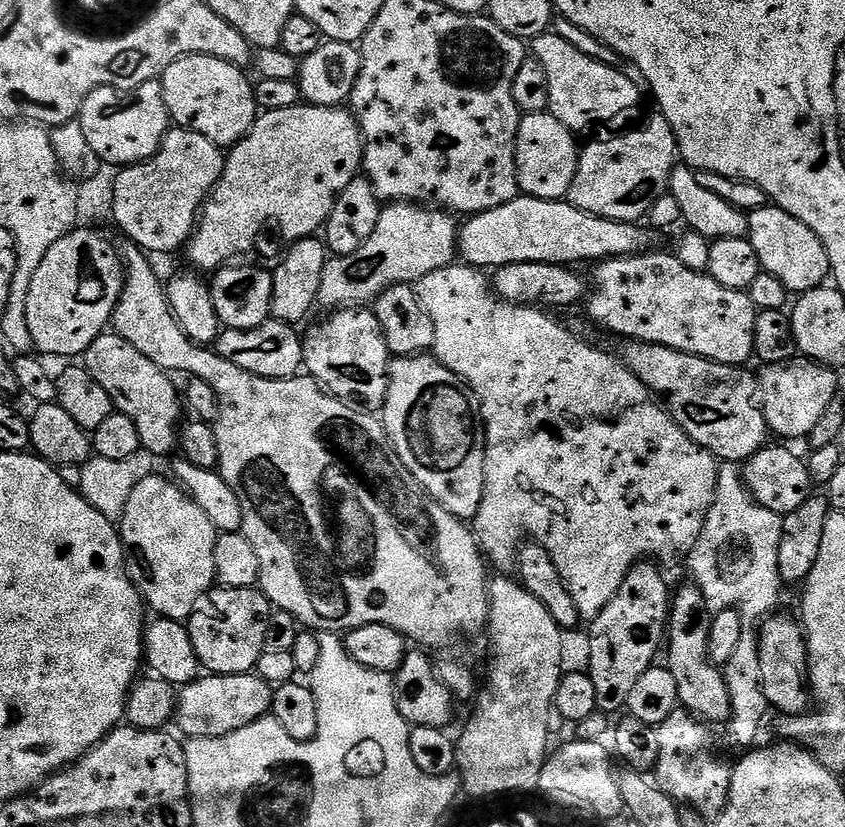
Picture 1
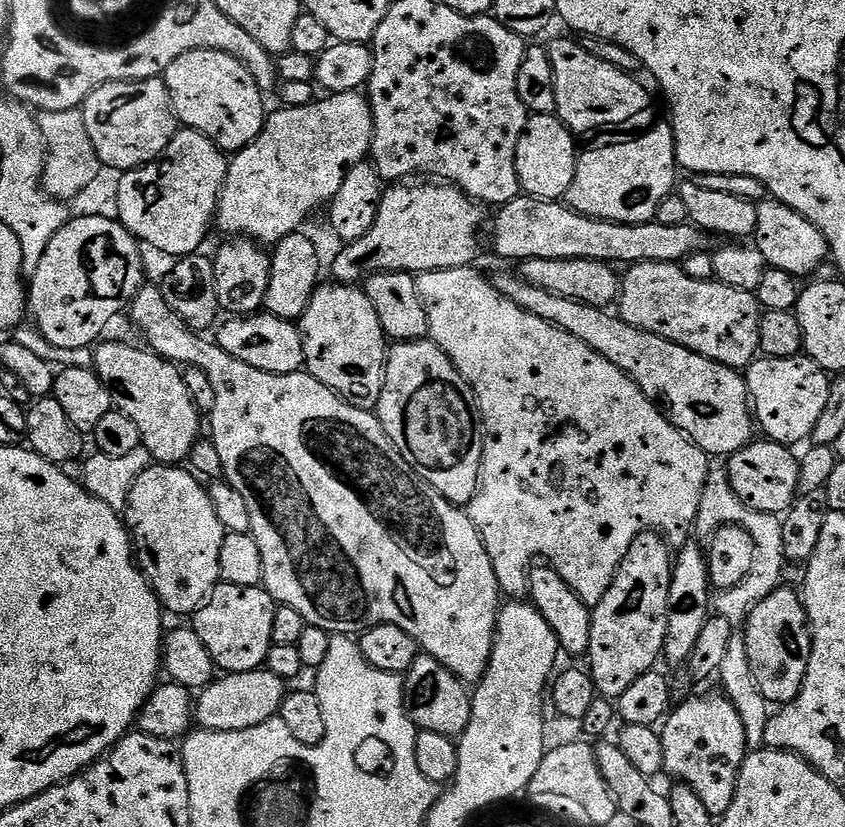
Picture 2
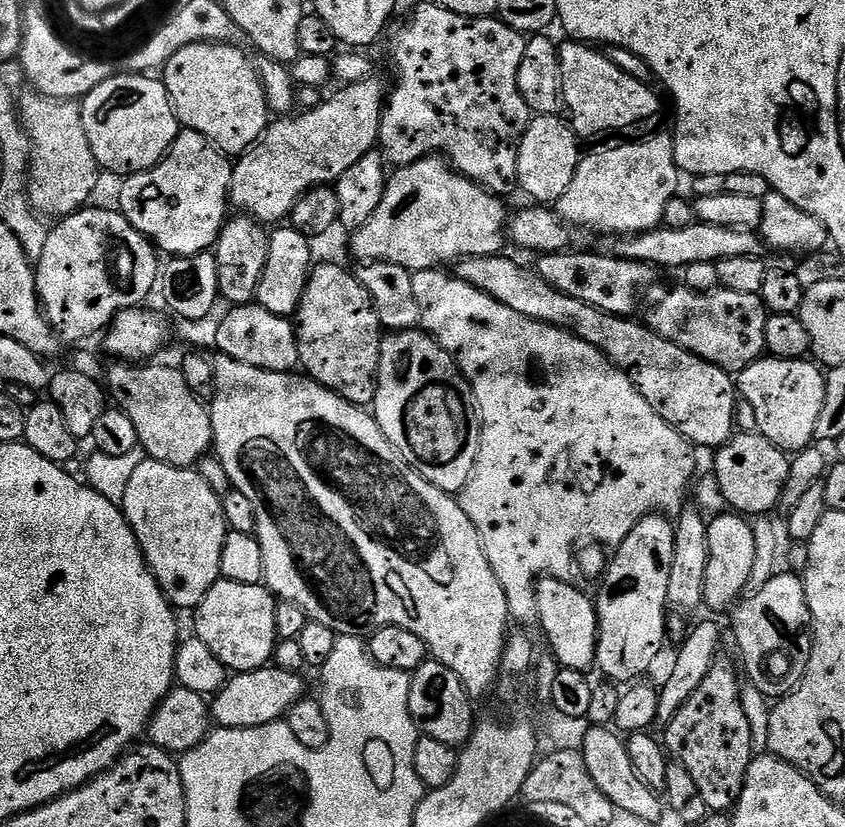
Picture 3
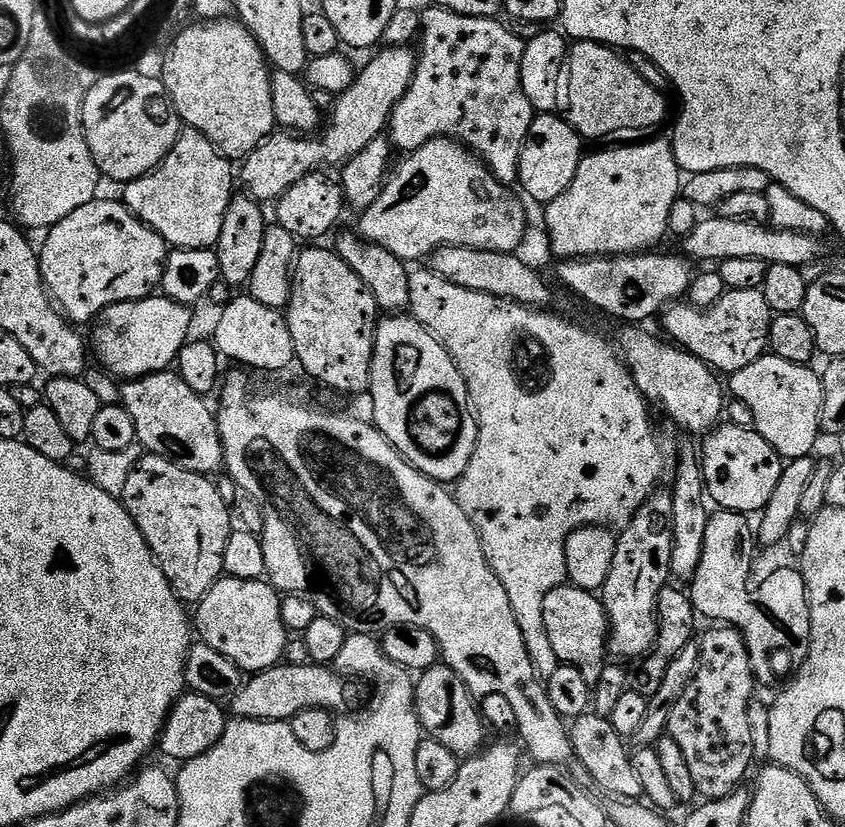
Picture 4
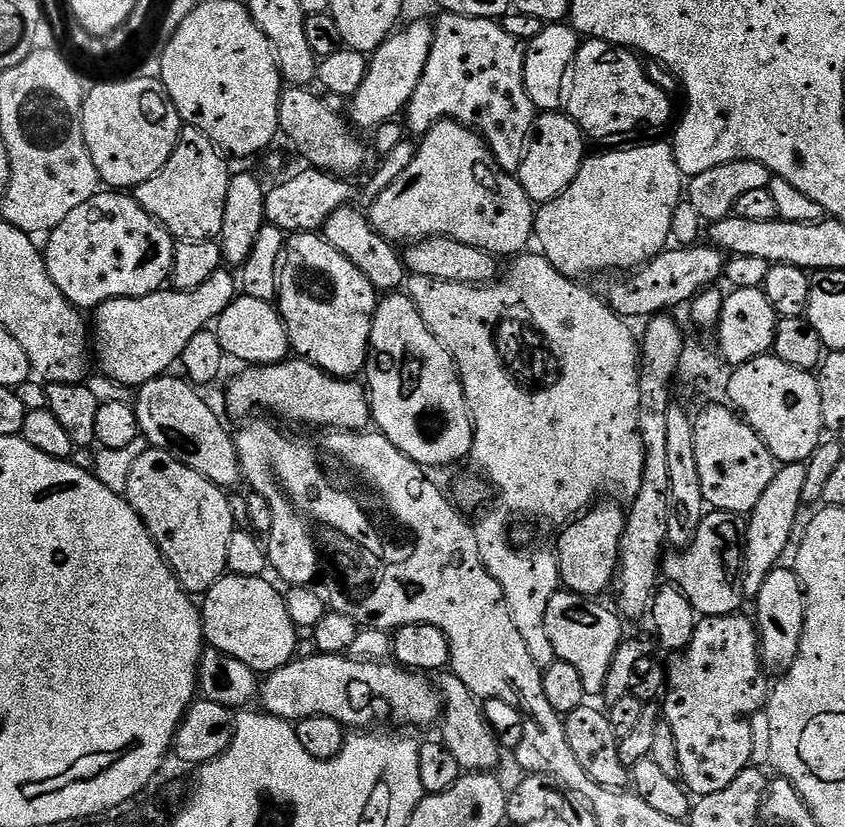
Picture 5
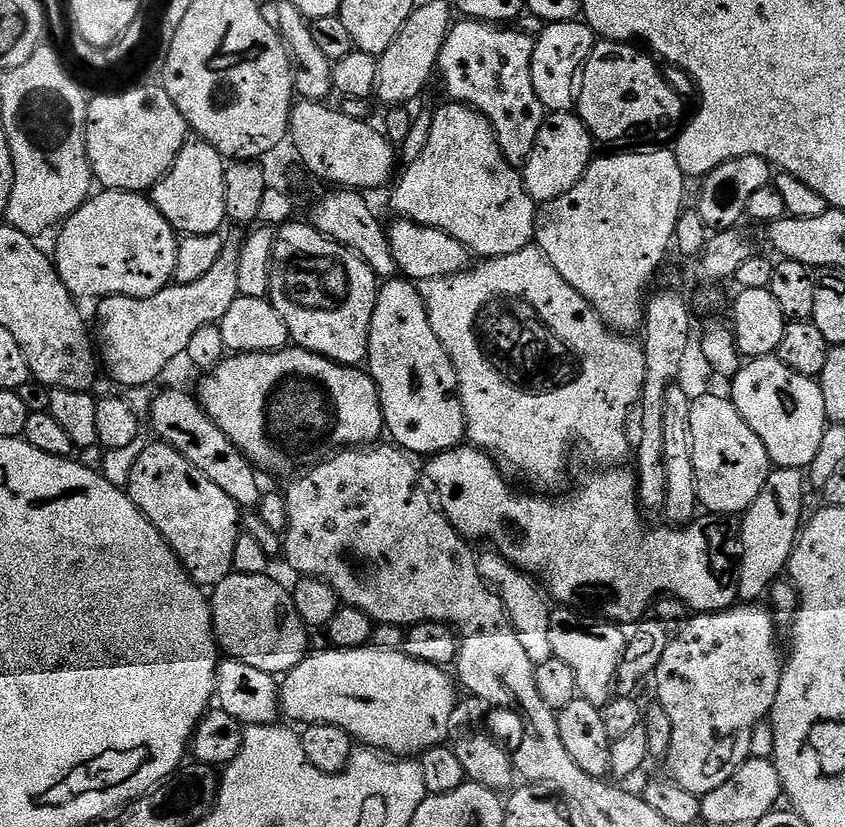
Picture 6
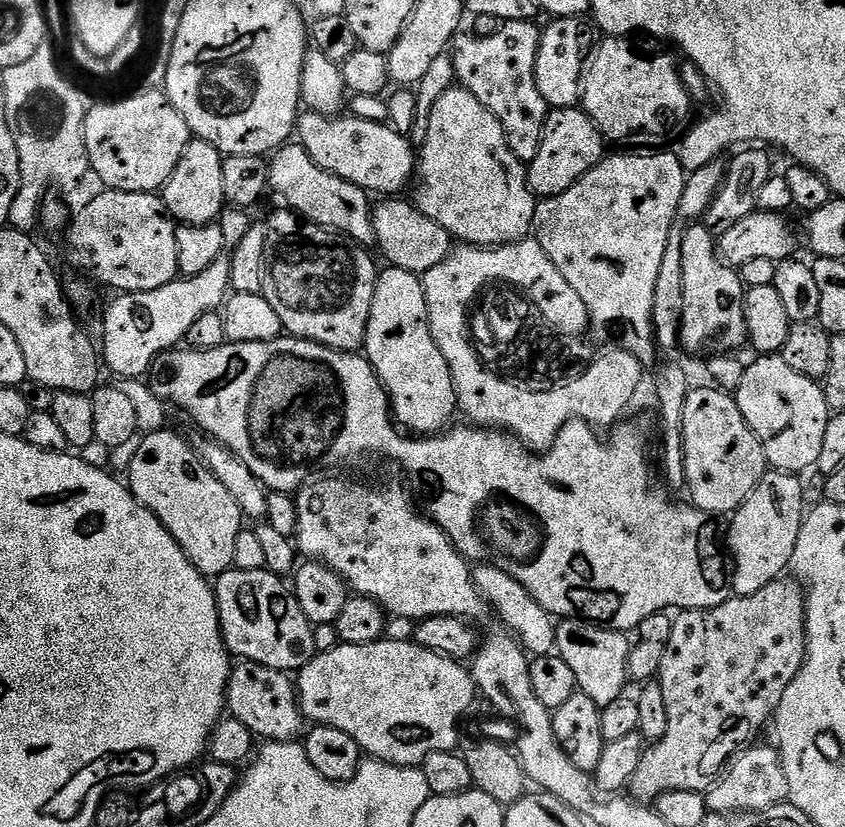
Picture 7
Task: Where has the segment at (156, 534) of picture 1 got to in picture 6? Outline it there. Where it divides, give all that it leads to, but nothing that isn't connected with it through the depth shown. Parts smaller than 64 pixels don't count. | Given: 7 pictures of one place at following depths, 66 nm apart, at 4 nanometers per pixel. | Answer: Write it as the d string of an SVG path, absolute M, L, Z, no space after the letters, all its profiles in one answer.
M148 442L130 470L126 491L134 506L164 535L195 584L212 590L232 575L234 542L242 534L242 509L226 490L214 486L202 470L186 462L178 450L163 442Z

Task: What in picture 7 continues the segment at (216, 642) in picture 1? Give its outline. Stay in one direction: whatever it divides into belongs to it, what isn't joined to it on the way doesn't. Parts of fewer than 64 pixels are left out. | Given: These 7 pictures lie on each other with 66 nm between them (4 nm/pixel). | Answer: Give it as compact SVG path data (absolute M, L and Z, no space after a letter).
M235 566L215 577L214 591L220 615L220 632L233 657L249 664L261 664L279 672L299 673L317 655L314 650L314 625L298 606L285 582L264 568L242 570Z

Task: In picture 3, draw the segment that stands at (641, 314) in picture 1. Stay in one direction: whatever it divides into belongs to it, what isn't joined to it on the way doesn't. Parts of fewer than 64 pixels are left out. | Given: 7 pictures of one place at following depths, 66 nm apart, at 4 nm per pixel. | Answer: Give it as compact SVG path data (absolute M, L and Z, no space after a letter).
M677 286L648 312L646 323L662 338L690 350L698 358L729 374L739 374L765 355L766 322L769 310L754 294L734 294L719 287L714 292L694 292Z

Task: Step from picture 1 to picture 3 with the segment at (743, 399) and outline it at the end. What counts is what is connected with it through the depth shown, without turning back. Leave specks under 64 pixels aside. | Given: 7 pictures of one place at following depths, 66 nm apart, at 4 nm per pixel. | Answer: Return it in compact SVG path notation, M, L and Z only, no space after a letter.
M497 254L494 256L465 256L463 260L455 265L454 275L462 282L482 290L490 298L502 302L502 306L510 306L518 314L522 314L531 320L537 320L543 324L549 324L568 332L571 336L582 338L582 342L590 342L600 353L605 356L616 368L620 368L634 382L634 386L654 406L654 410L674 430L681 432L688 443L700 448L712 448L718 450L728 443L734 435L732 427L736 424L736 400L738 404L738 388L733 377L724 372L718 366L698 358L690 350L662 338L656 331L648 327L647 323L639 319L626 316L615 316L609 312L598 310L586 302L578 302L578 298L570 298L570 294L562 294L550 282L546 282L538 275L535 267L519 264L511 260L508 254Z

